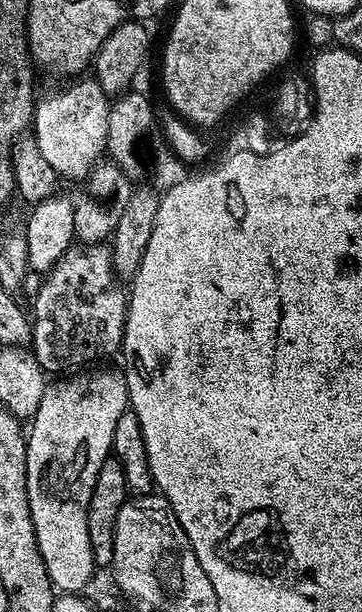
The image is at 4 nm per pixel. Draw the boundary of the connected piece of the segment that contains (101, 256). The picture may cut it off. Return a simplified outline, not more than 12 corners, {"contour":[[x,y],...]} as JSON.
{"contour":[[74,244],[36,294],[30,343],[60,376],[119,355],[111,249]]}

